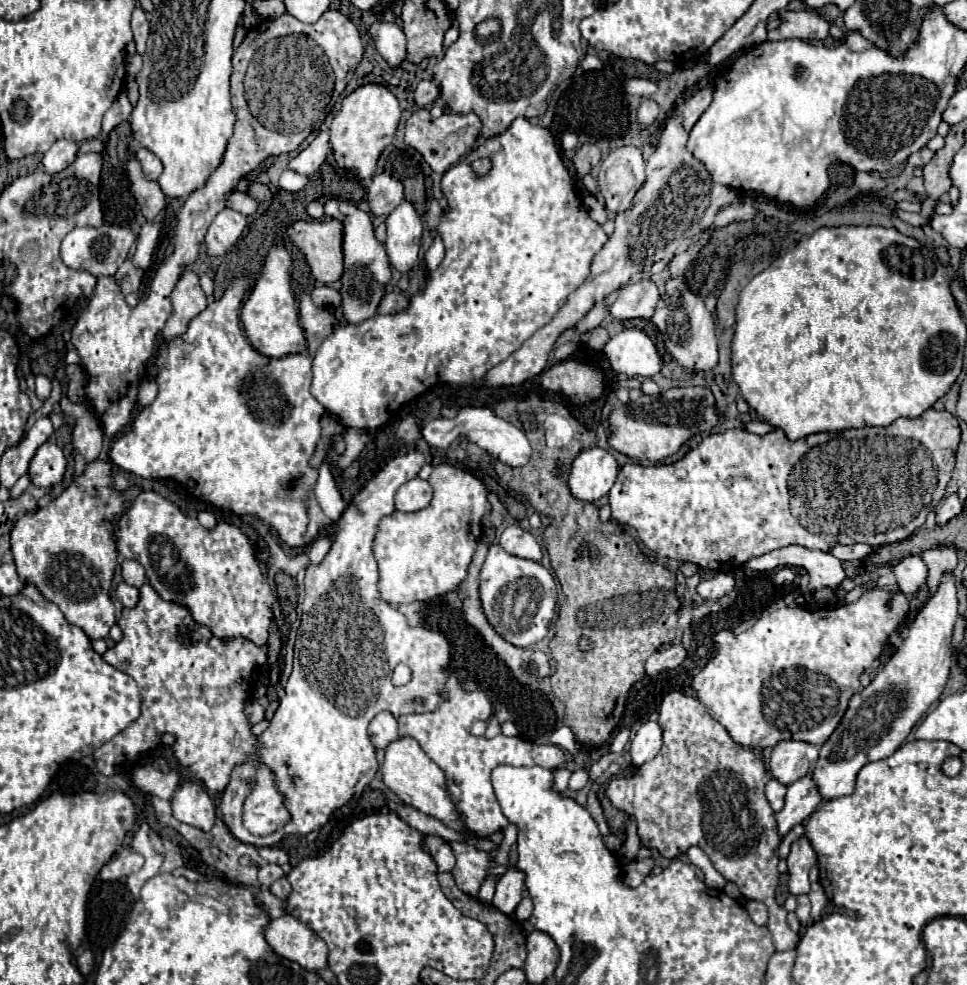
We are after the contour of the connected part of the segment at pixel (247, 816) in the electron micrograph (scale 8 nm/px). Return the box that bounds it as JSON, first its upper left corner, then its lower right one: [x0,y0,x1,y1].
[244,767,288,835]

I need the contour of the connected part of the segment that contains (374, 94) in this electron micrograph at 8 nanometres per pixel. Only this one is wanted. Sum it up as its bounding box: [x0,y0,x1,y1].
[330,85,400,181]

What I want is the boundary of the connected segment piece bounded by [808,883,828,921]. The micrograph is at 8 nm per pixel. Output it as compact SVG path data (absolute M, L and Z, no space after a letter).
M812 883L812 889L810 889L810 893L808 893L808 897L810 897L810 901L812 901L812 919L814 921L818 921L820 919L820 911L822 911L822 907L826 905L826 893L824 893L824 889L822 889L822 885L820 883Z

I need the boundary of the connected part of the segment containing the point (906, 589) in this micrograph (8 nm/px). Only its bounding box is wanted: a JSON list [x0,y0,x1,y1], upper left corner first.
[894,555,928,597]

